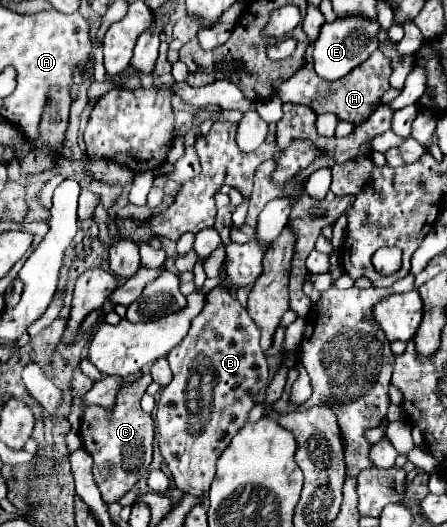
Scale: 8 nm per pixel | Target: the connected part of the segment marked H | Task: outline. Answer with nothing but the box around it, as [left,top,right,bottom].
[278,50,392,126]

